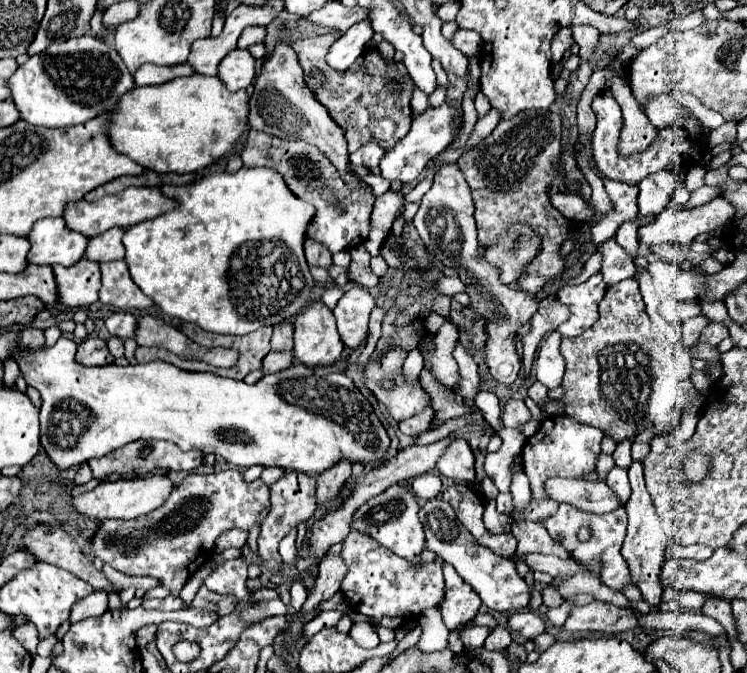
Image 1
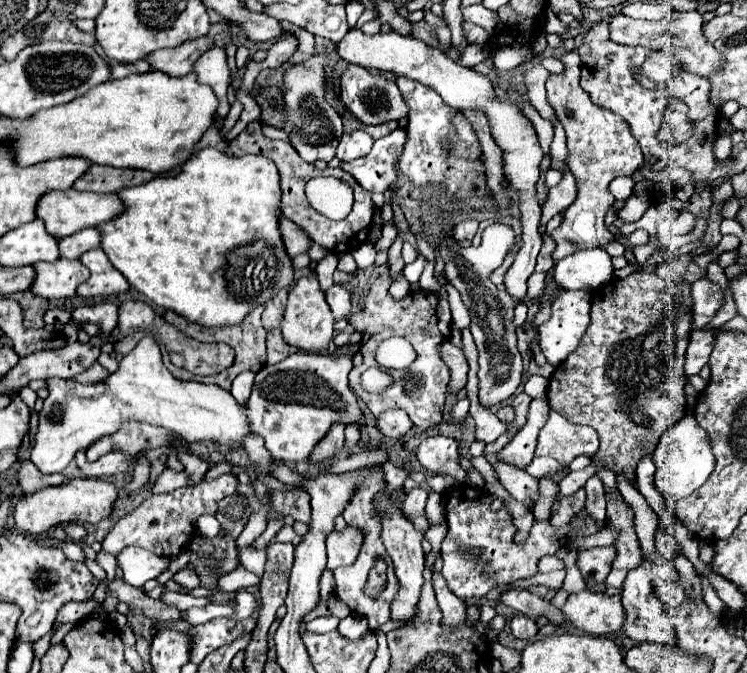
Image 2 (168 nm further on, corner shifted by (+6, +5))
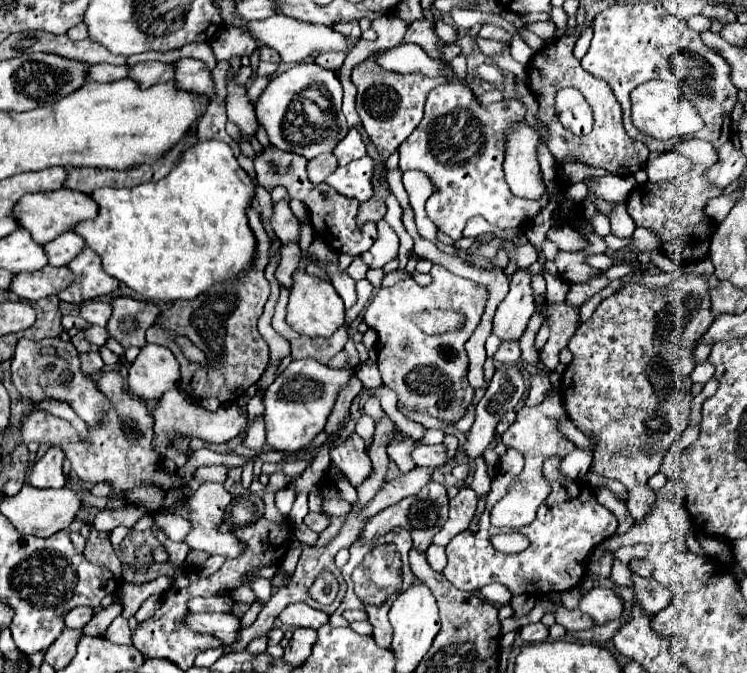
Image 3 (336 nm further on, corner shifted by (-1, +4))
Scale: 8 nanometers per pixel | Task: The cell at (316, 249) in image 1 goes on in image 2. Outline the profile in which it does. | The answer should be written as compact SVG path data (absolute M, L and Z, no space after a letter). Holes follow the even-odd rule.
M280 217L280 235L284 237L284 245L286 245L290 257L296 257L298 253L308 251L310 237L296 223L288 221L286 217Z

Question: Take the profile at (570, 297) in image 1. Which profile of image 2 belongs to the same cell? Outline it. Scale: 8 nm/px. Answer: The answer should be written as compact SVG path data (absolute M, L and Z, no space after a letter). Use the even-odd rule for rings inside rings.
M562 291L552 305L552 319L538 327L540 347L550 365L558 367L580 343L590 323L592 297L588 291Z

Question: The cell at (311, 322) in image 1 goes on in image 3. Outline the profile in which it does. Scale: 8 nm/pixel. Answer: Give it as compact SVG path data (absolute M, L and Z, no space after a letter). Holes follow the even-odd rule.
M297 270L295 278L293 278L293 290L289 294L289 304L287 304L287 324L303 336L309 338L329 338L335 330L339 330L345 324L345 308L343 308L343 300L339 298L339 294L335 292L335 288L327 282L321 280L317 276L311 276L307 272Z

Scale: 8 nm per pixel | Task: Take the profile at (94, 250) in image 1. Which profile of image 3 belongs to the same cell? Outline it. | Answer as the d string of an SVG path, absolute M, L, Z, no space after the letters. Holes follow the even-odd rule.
M69 230L69 232L63 232L59 238L51 240L51 244L45 244L45 250L47 250L47 256L49 256L49 264L51 266L69 266L69 262L85 248L85 240Z

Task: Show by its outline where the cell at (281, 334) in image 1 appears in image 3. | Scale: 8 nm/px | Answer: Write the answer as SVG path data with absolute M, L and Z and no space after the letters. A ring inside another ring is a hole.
M297 244L281 248L281 262L279 262L277 272L275 272L275 278L277 278L281 288L287 288L291 292L293 272L299 268L299 262L301 262L301 250Z

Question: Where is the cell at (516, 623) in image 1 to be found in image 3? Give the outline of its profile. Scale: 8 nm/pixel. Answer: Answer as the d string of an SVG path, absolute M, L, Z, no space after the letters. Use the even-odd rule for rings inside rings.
M541 622L527 624L521 628L521 638L525 642L543 642L543 640L547 640L547 636L549 636L549 628L543 626Z

